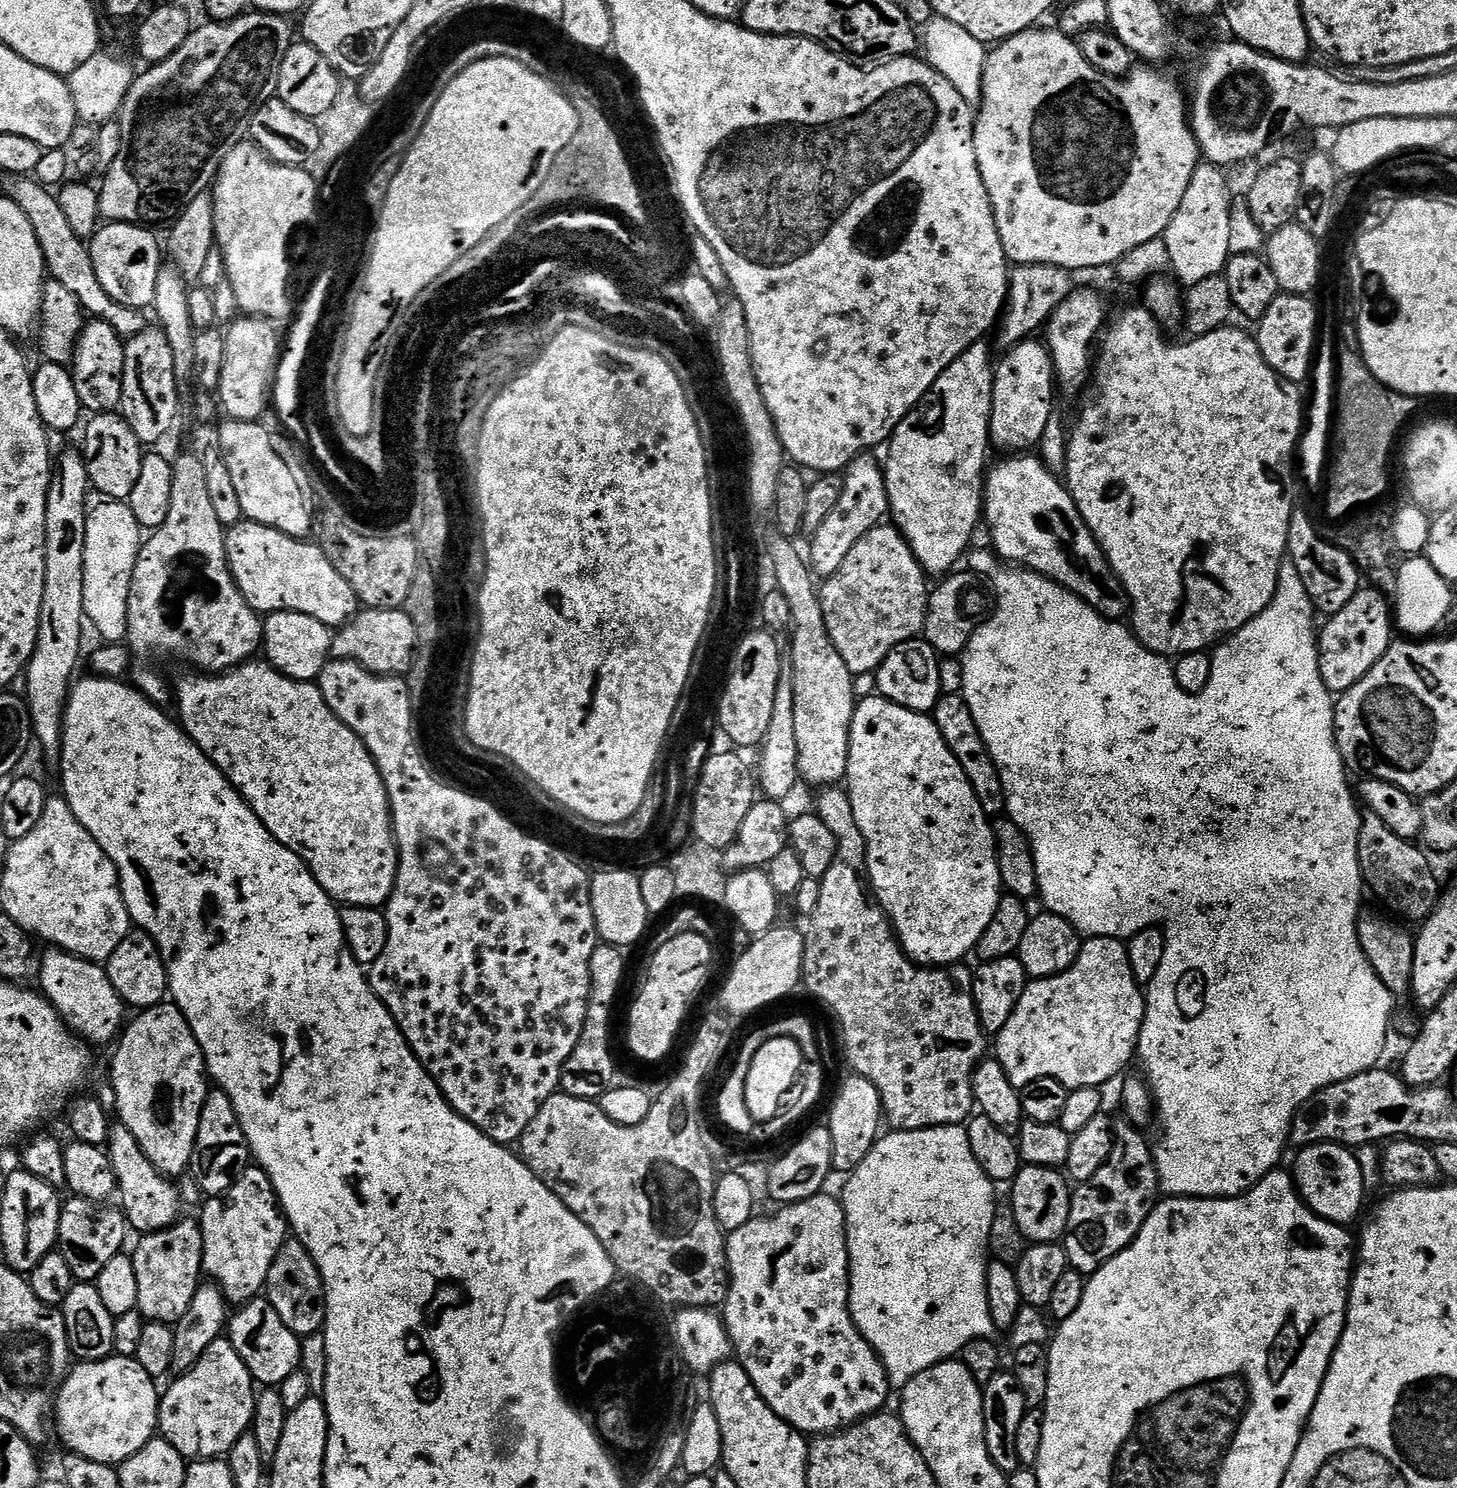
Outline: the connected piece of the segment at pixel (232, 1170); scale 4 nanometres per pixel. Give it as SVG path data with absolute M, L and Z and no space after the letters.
M219 1090L209 1091L202 1106L202 1118L198 1118L198 1138L194 1142L190 1176L196 1179L196 1184L204 1191L205 1197L221 1196L226 1190L230 1190L232 1183L244 1173L249 1164L246 1134L242 1134L238 1114L234 1114L230 1098L226 1098L226 1094Z

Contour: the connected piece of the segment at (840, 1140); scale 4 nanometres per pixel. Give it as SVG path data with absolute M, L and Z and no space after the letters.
M855 1074L848 1077L840 1084L840 1093L832 1100L832 1109L828 1112L826 1126L830 1130L832 1143L832 1167L837 1173L850 1174L870 1154L870 1150L882 1135L882 1117L884 1107L880 1101L878 1090L874 1082Z

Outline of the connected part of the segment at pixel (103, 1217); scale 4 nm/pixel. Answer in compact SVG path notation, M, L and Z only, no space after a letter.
M72 1196L60 1209L60 1238L58 1250L70 1265L73 1277L80 1282L94 1282L110 1258L121 1255L126 1233L126 1221L119 1207L99 1200Z

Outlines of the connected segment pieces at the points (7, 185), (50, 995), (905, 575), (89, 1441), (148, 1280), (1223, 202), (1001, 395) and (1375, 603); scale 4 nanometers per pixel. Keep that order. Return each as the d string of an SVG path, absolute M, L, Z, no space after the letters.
M5 175L3 179L3 195L13 200L22 210L22 214L30 218L30 226L34 226L34 234L38 238L44 255L47 275L53 280L62 282L62 286L66 286L66 290L70 290L70 294L78 298L81 308L89 317L105 320L110 326L114 326L114 330L122 338L141 332L146 326L145 313L114 302L114 298L110 298L110 294L102 290L102 282L98 282L98 274L94 274L94 262L89 245L81 236L74 234L70 222L66 222L66 214L62 214L57 193L49 190L31 175Z
M61 950L48 951L38 960L39 991L52 1003L65 1024L89 1045L104 1044L112 1039L115 1041L126 1024L126 1005L118 990L114 990L114 982L110 982L105 965Z
M885 522L858 538L854 550L846 554L846 562L819 585L830 642L854 677L875 673L896 644L923 633L930 591L927 579L899 528Z
M110 1355L105 1360L85 1360L77 1363L75 1367L69 1371L64 1378L64 1383L60 1385L59 1392L56 1393L56 1402L54 1405L54 1432L60 1435L62 1443L68 1447L69 1453L81 1456L82 1458L90 1458L94 1462L106 1462L107 1464L115 1464L119 1466L126 1458L130 1458L134 1454L138 1454L138 1450L142 1450L142 1446L146 1446L146 1442L154 1439L158 1432L160 1423L160 1398L161 1389L156 1389L157 1381L150 1374L146 1374L146 1370L142 1370L142 1366L136 1361L135 1356L118 1356Z
M181 1218L166 1230L150 1232L139 1237L136 1252L131 1253L134 1274L138 1277L138 1302L136 1307L145 1321L157 1320L163 1324L175 1325L190 1306L194 1294L200 1289L204 1272L204 1251L202 1250L202 1230L195 1219Z
M1203 163L1196 168L1190 185L1182 198L1178 213L1162 239L1168 250L1170 266L1175 279L1183 286L1221 275L1228 263L1230 252L1230 210L1234 203L1232 190L1217 165Z
M1029 338L1023 340L1021 344L1014 345L1007 349L1004 356L999 357L994 368L992 385L994 394L992 395L992 417L990 418L990 430L988 431L991 443L996 444L1004 451L1004 454L1024 454L1032 448L1044 436L1044 431L1048 428L1048 423L1052 420L1052 388L1054 392L1054 369L1052 367L1052 355L1048 352L1047 343L1039 339Z
M1362 586L1354 594L1354 598L1350 598L1350 602L1346 602L1346 606L1342 606L1342 610L1338 610L1333 616L1327 617L1318 632L1318 643L1320 646L1320 657L1318 658L1318 666L1322 674L1322 682L1333 694L1342 694L1346 690L1350 690L1350 686L1354 686L1358 682L1362 682L1362 678L1366 678L1366 674L1370 674L1370 670L1374 670L1374 666L1382 658L1382 654L1386 654L1386 650L1394 643L1394 616L1390 611L1389 601L1384 601L1384 596L1379 592L1379 587Z

